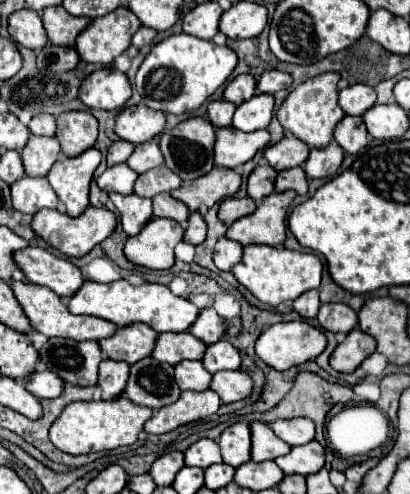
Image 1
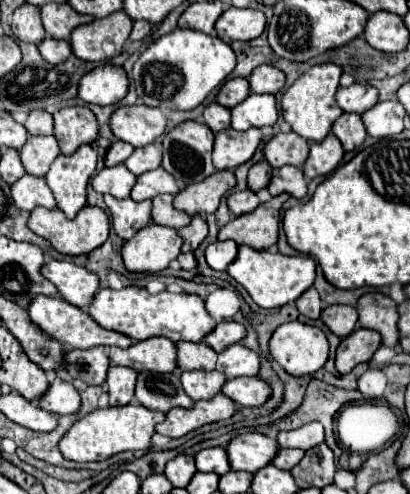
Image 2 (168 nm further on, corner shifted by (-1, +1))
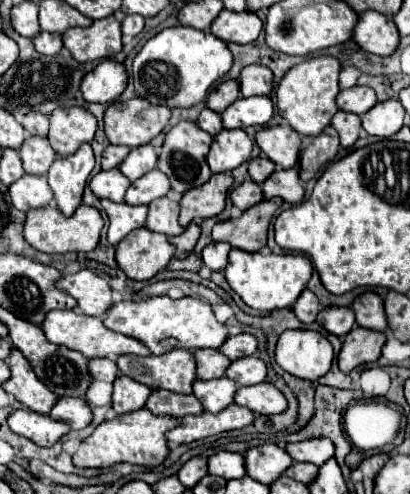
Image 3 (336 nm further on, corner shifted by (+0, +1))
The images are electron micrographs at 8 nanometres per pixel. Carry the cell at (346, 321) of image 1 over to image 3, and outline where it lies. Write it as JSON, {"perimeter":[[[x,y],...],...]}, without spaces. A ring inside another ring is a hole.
{"perimeter":[[[329,306],[329,308],[323,308],[319,312],[317,324],[323,326],[327,332],[335,334],[335,336],[343,336],[355,326],[355,314],[353,314],[351,308]]]}

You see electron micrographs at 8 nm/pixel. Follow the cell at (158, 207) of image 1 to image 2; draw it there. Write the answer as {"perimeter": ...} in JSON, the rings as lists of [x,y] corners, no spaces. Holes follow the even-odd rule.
{"perimeter":[[[160,194],[152,200],[154,208],[152,208],[152,220],[160,226],[170,226],[170,228],[176,228],[180,230],[182,226],[186,226],[190,222],[188,214],[184,214],[182,210],[176,210],[172,206],[172,198],[170,194]]]}

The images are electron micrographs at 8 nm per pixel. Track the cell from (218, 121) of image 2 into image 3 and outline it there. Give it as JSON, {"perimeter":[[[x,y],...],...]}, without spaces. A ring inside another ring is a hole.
{"perimeter":[[[205,108],[205,110],[199,114],[197,124],[199,124],[201,130],[209,132],[211,136],[215,136],[215,134],[219,134],[219,130],[223,130],[223,126],[221,126],[221,116],[219,116],[217,112],[209,110],[209,108]]]}

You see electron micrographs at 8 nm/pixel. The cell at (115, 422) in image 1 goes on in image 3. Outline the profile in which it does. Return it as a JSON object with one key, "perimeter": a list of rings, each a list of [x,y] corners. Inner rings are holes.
{"perimeter":[[[147,408],[117,416],[113,420],[105,420],[89,438],[81,442],[79,450],[73,454],[73,464],[79,468],[111,468],[119,462],[129,462],[153,470],[167,460],[169,448],[165,432],[179,426],[179,422],[181,420],[173,416],[155,416]]]}

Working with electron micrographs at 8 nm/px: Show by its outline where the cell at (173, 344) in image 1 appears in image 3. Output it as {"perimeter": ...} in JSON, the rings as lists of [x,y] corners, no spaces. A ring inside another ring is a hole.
{"perimeter":[[[195,350],[197,358],[197,376],[199,380],[215,380],[223,378],[231,360],[223,356],[219,350]]]}

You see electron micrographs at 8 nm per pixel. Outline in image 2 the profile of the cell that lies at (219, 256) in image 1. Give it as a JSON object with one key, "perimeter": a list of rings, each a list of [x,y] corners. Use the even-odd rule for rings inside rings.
{"perimeter":[[[224,240],[224,242],[214,242],[206,248],[206,262],[210,268],[214,270],[226,270],[228,264],[236,258],[238,246],[232,240]]]}

